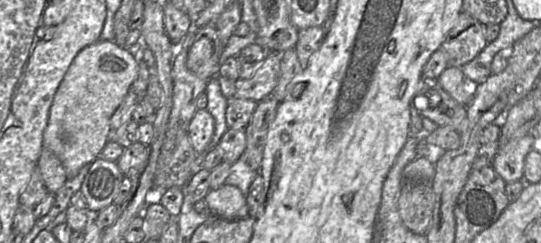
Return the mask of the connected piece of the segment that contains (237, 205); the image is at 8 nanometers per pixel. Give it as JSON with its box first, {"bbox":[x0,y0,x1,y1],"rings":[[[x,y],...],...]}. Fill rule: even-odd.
{"bbox":[204,184,248,220],"rings":[[[223,184],[217,189],[210,189],[204,200],[213,215],[227,220],[248,217],[246,197],[236,186]]]}

